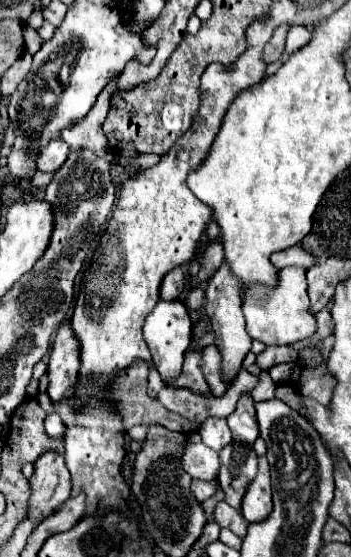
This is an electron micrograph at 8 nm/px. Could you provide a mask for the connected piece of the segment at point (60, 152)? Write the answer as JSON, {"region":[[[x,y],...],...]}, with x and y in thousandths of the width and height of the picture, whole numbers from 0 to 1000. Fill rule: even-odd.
{"region":[[[162,248],[162,251],[145,251],[128,266],[117,266],[111,273],[111,284],[105,284],[105,305],[111,309],[162,309],[174,302],[174,294],[185,291],[197,276],[197,262]]]}

